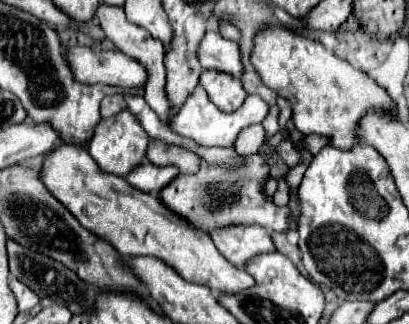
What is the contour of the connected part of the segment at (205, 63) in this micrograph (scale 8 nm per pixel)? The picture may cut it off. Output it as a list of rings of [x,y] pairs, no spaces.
[[[207,31],[197,47],[197,57],[203,69],[225,71],[233,77],[241,77],[243,65],[239,55],[239,45],[235,41],[223,39],[217,31]]]

